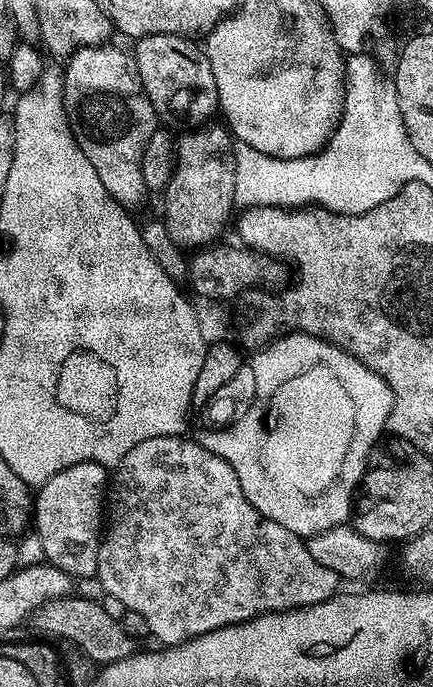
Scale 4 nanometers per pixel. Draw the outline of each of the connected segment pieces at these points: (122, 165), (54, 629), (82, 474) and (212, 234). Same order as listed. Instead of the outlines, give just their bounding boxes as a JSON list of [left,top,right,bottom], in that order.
[[65,46,160,210],[30,594,134,666],[33,461,107,580],[162,126,234,250]]

